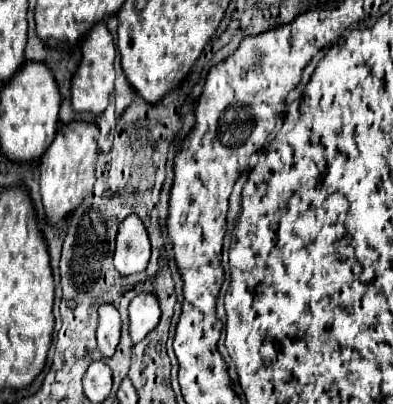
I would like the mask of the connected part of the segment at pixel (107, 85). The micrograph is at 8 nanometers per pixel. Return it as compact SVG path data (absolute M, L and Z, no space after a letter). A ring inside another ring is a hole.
M97 23L81 41L81 61L71 79L71 105L75 107L75 111L91 111L97 115L105 111L113 95L113 81L115 81L113 63L115 63L113 37L103 23Z

